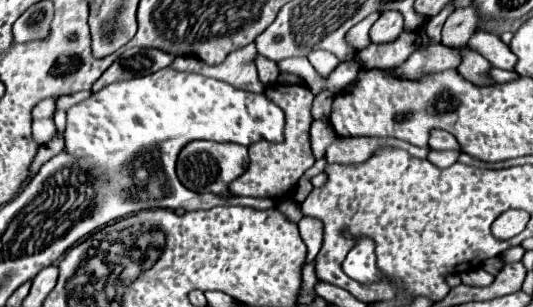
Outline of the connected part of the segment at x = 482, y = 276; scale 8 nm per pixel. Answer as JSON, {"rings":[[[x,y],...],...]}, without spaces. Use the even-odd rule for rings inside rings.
{"rings":[[[476,268],[476,270],[470,270],[470,272],[462,272],[462,284],[468,284],[468,286],[485,287],[490,285],[494,277],[490,275],[484,268]]]}

